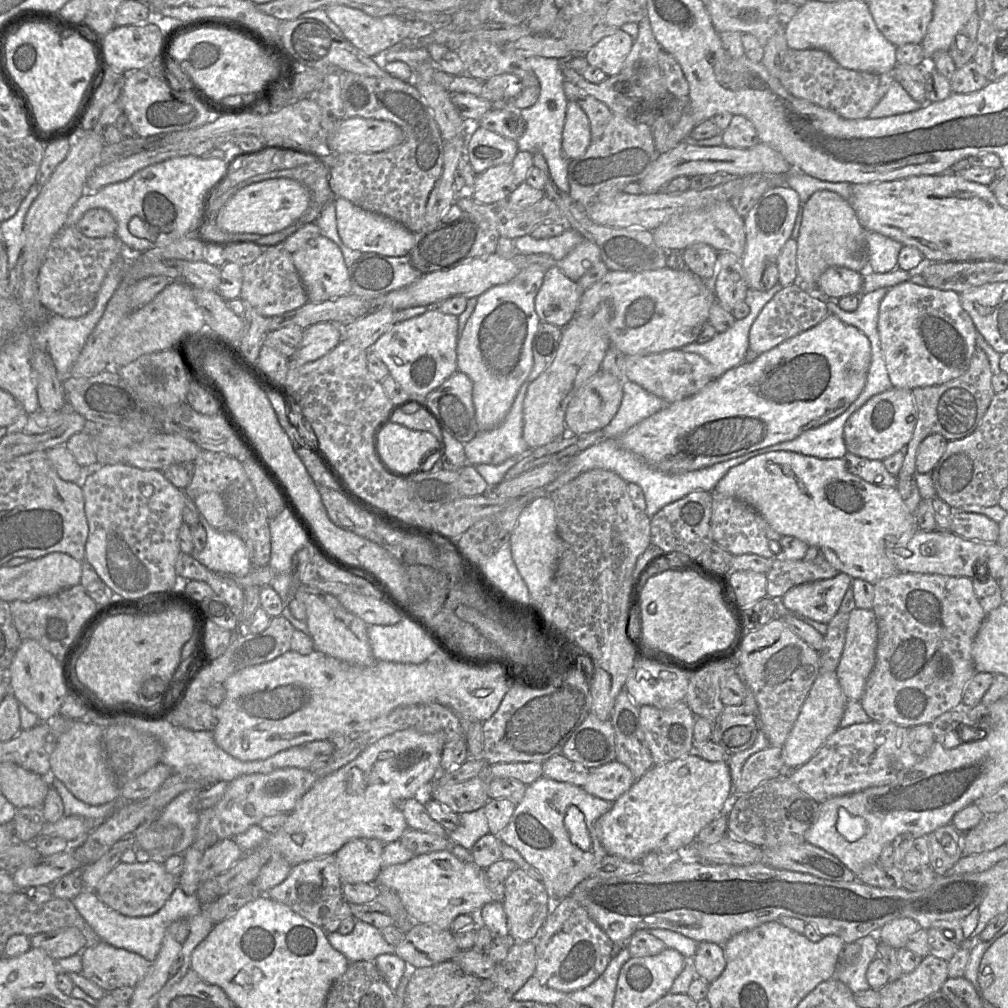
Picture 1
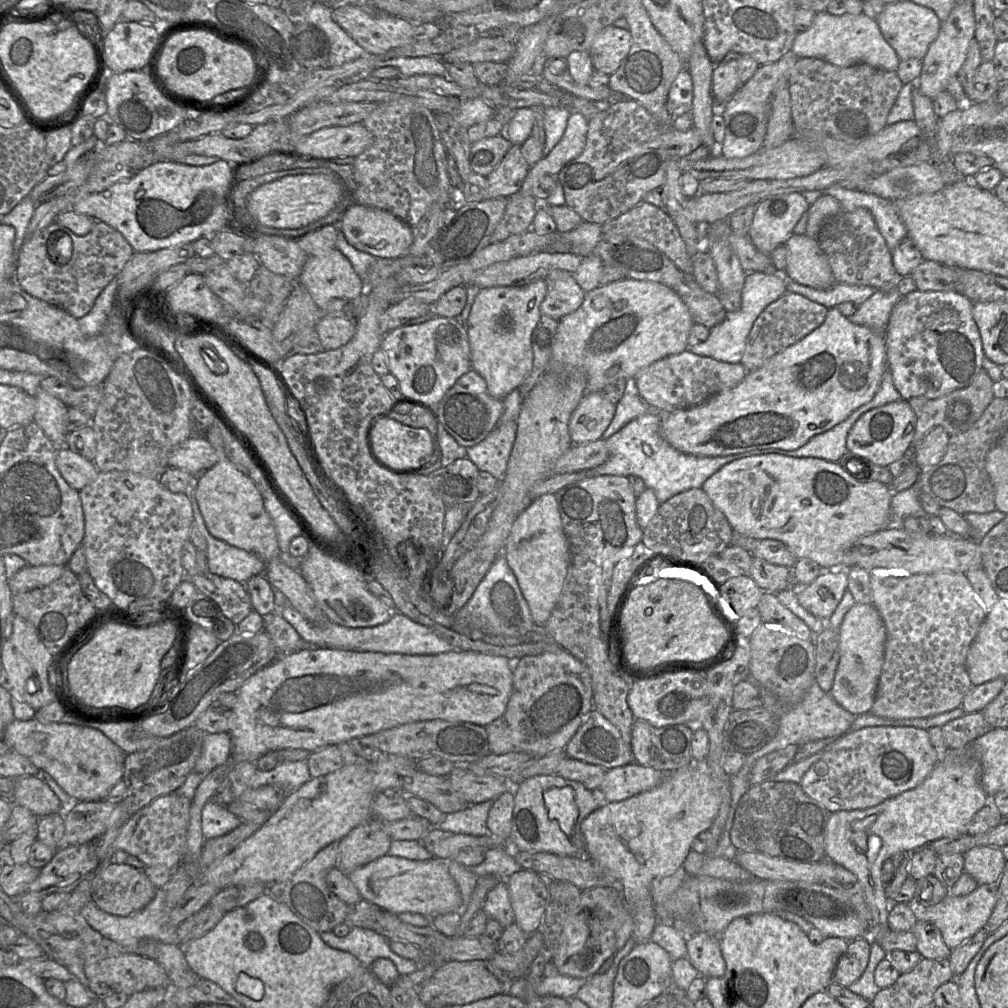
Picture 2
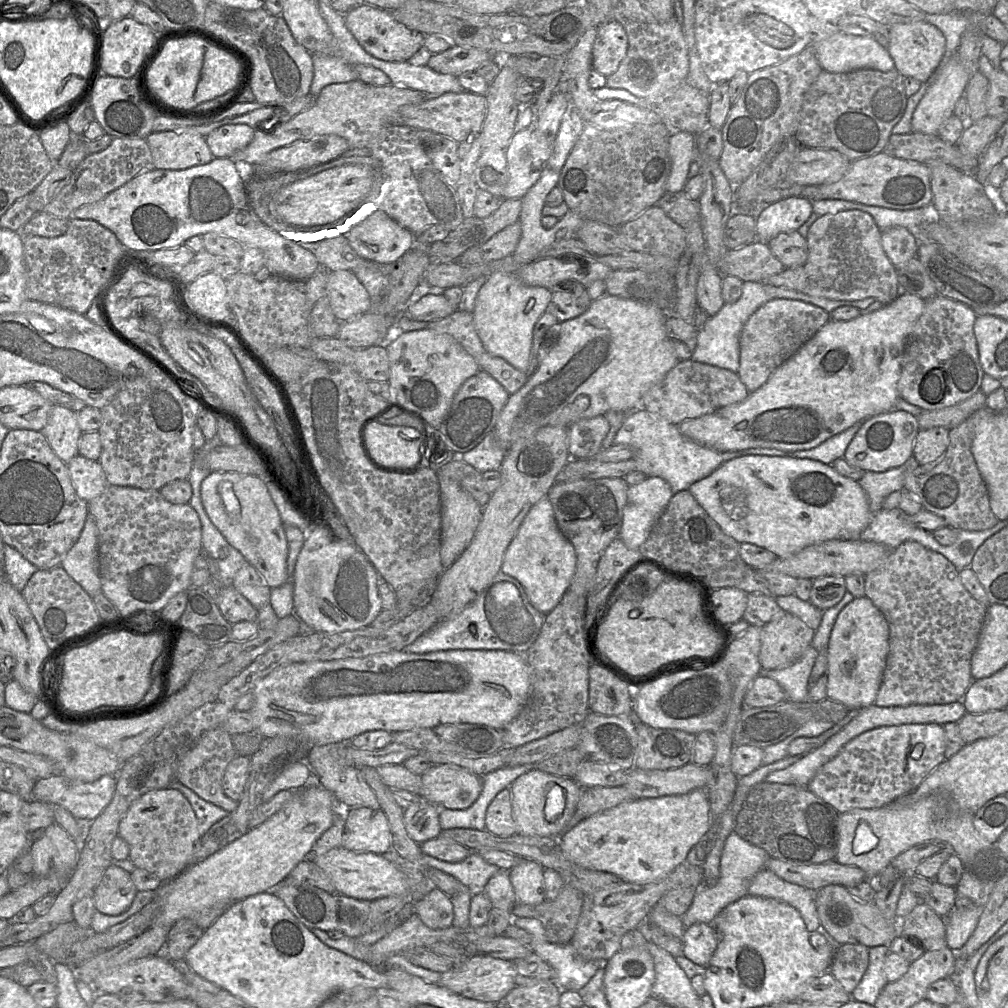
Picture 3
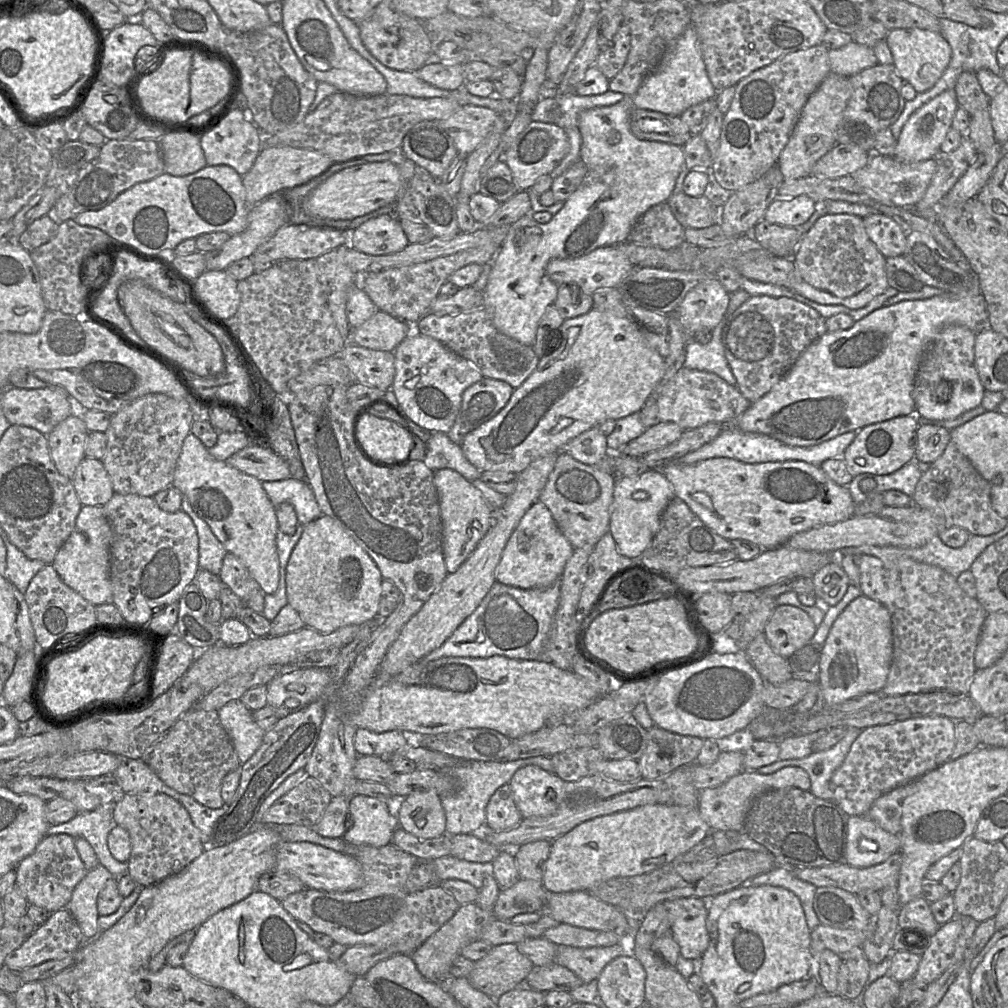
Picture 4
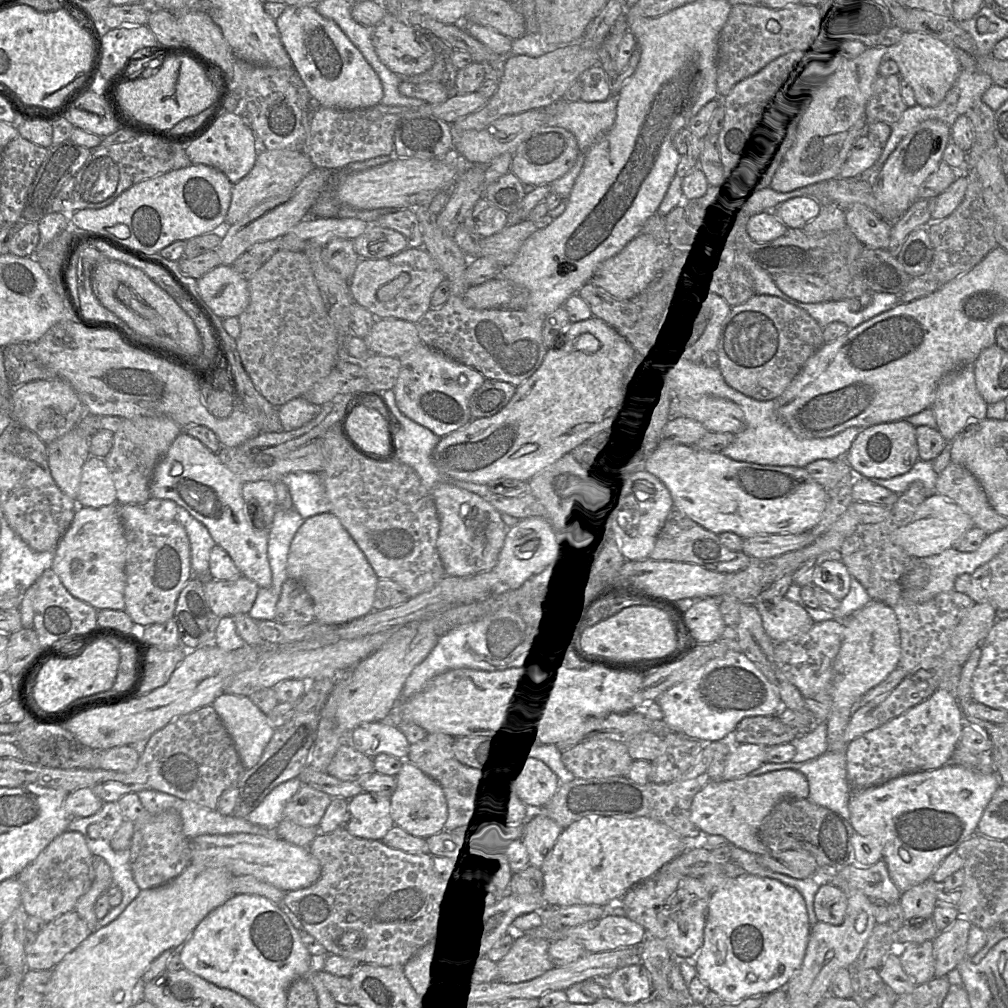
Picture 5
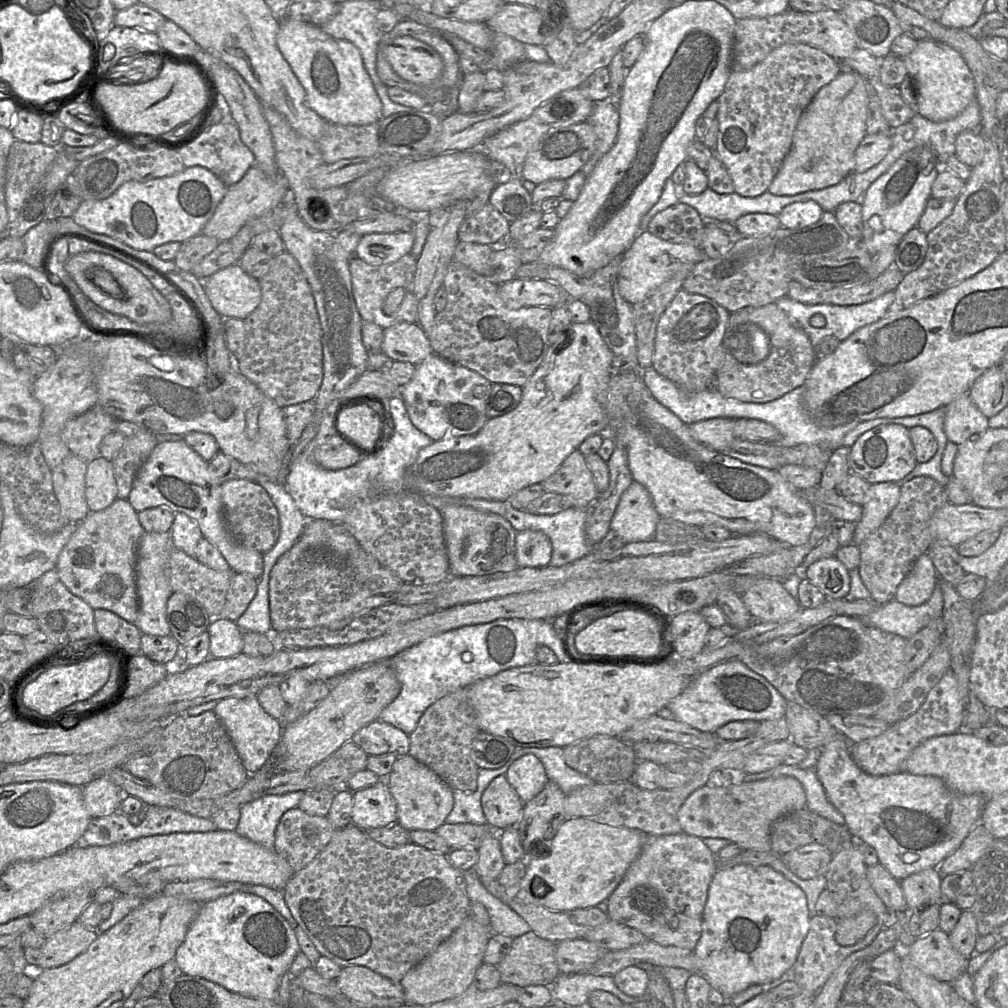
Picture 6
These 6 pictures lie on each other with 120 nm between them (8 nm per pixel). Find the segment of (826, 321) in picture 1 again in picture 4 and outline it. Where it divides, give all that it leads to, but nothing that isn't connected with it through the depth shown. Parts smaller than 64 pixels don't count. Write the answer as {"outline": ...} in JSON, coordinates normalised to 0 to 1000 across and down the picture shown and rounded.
{"outline":[[[974,291],[971,292],[941,292],[927,294],[921,297],[898,298],[890,302],[874,305],[839,327],[818,329],[813,335],[804,341],[797,350],[792,354],[789,360],[781,368],[781,370],[773,377],[773,379],[753,397],[745,400],[744,404],[733,412],[727,419],[720,423],[729,422],[731,425],[739,429],[749,429],[762,432],[781,441],[785,442],[806,442],[825,436],[836,430],[853,427],[863,421],[883,417],[892,413],[907,412],[909,404],[905,394],[907,378],[917,351],[923,344],[932,329],[941,322],[952,322],[961,325],[970,330],[974,327],[981,326],[982,320],[979,303]]]}

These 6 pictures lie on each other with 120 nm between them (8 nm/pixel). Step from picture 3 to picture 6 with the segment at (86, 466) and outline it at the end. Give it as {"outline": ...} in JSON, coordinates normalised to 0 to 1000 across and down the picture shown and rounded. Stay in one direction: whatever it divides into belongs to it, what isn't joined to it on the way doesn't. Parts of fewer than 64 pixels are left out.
{"outline":[[[103,453],[87,458],[84,470],[84,494],[88,507],[99,507],[116,494],[112,461]]]}

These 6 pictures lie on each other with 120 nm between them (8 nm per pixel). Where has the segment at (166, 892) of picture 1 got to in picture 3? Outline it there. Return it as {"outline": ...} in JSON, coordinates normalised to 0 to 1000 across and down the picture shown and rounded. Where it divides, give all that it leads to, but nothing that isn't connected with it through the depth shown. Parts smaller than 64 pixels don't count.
{"outline":[[[110,858],[102,866],[93,884],[93,899],[101,907],[116,909],[129,901],[136,886],[130,867]]]}

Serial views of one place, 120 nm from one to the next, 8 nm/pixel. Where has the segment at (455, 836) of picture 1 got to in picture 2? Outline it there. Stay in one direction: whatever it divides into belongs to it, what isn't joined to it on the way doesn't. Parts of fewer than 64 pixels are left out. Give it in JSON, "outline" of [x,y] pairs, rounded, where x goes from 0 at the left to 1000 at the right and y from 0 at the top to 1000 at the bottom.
{"outline":[[[491,793],[465,799],[463,802],[442,808],[441,813],[433,819],[439,824],[466,827],[471,829],[486,827],[483,811]]]}

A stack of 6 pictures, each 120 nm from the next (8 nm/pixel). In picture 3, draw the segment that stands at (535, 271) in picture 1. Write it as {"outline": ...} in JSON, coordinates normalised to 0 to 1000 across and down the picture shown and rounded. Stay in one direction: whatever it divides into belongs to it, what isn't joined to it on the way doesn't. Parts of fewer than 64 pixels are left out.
{"outline":[[[491,269],[485,272],[474,289],[468,310],[472,328],[481,346],[510,365],[523,369],[528,352],[530,322],[542,310],[547,295],[546,287],[522,283],[511,271]]]}

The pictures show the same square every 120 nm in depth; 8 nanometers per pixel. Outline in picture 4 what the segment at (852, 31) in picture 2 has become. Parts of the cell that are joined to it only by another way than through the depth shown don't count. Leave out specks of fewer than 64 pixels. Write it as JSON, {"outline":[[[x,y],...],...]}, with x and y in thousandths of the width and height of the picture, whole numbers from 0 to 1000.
{"outline":[[[847,41],[828,50],[822,50],[823,71],[843,76],[871,63],[866,48]]]}

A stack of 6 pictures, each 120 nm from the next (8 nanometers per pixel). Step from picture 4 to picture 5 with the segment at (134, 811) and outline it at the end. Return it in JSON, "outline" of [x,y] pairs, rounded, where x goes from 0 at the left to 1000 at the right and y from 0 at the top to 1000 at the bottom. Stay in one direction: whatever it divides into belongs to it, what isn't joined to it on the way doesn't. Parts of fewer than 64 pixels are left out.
{"outline":[[[127,787],[117,795],[122,810],[133,819],[130,833],[130,859],[135,877],[140,883],[161,879],[175,870],[188,857],[188,842],[187,831],[181,824],[181,813],[173,803],[167,803],[158,808],[147,806],[136,787]]]}

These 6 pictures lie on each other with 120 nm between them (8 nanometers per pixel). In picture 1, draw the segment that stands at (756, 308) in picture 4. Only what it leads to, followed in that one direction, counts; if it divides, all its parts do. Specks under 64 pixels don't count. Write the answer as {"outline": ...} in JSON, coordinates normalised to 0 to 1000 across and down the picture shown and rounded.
{"outline":[[[791,282],[776,285],[756,306],[743,329],[743,346],[754,352],[779,337],[813,320],[822,312],[820,301],[808,296]]]}

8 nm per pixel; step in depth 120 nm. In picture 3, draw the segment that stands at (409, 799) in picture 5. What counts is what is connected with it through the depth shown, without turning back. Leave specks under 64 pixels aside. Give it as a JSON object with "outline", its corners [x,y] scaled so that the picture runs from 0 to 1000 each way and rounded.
{"outline":[[[419,794],[401,804],[402,822],[408,832],[418,837],[435,830],[438,821],[436,815],[436,801]]]}

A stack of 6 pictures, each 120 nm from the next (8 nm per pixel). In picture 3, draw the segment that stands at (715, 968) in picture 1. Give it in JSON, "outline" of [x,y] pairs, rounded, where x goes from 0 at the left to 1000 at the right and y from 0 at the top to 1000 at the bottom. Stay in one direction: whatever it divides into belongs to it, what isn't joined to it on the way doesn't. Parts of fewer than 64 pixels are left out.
{"outline":[[[689,916],[678,928],[678,947],[695,959],[701,959],[708,947],[713,928],[706,917]]]}

